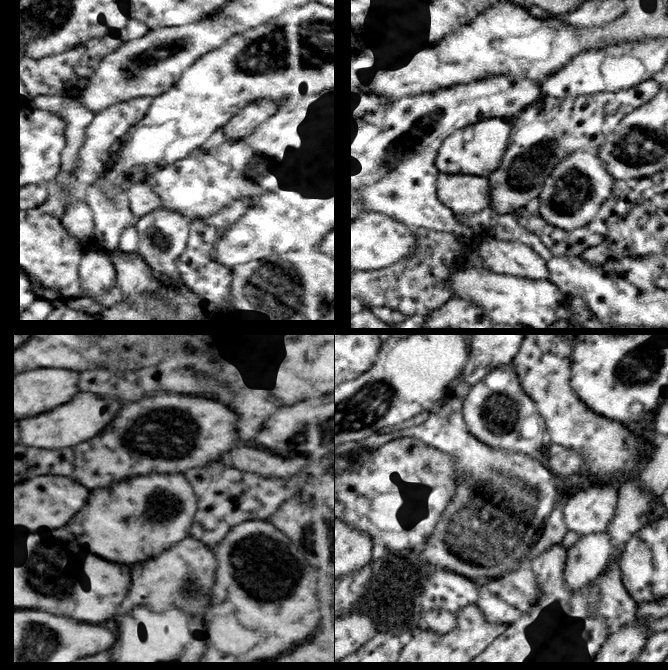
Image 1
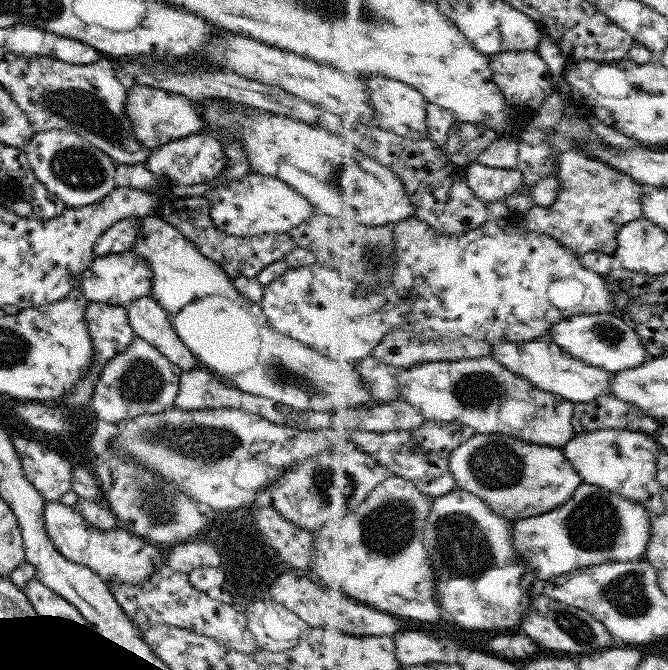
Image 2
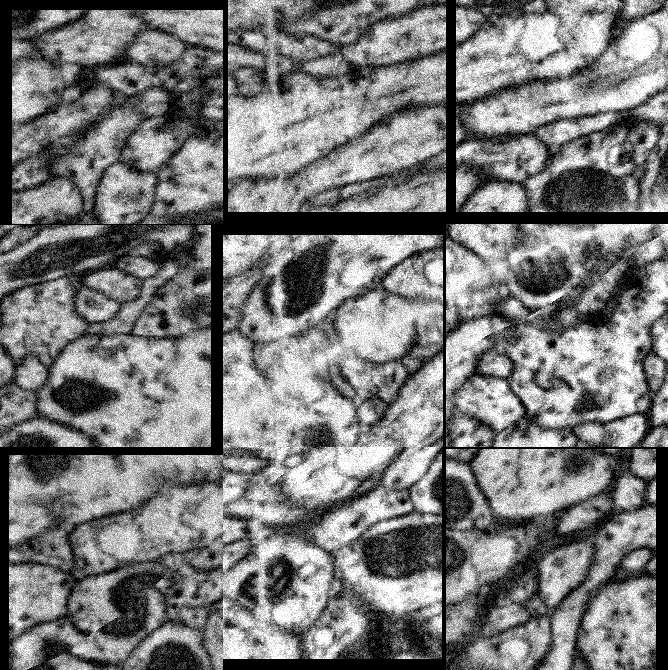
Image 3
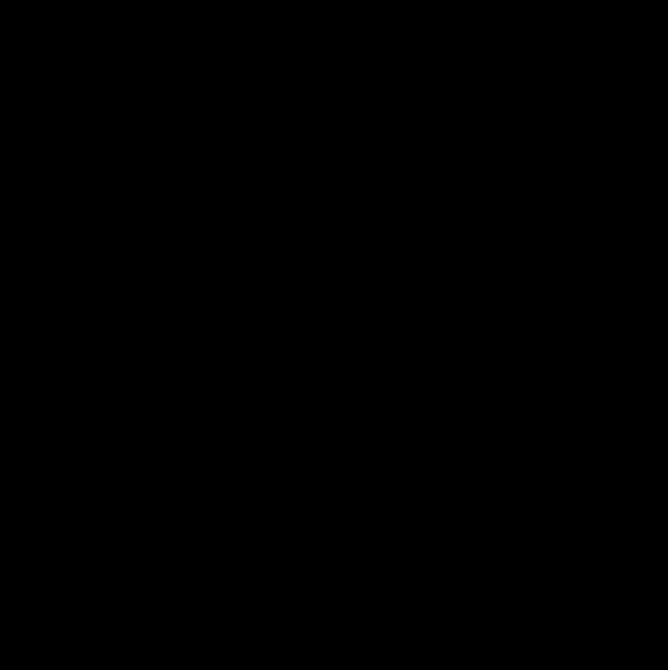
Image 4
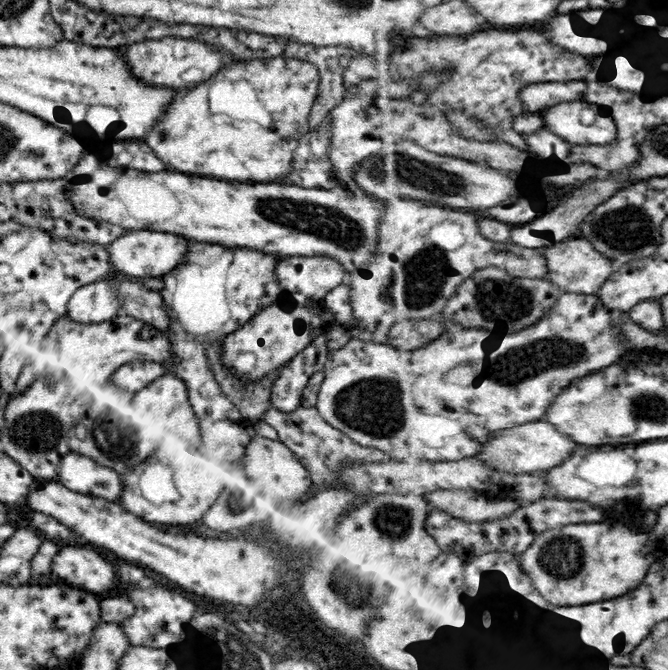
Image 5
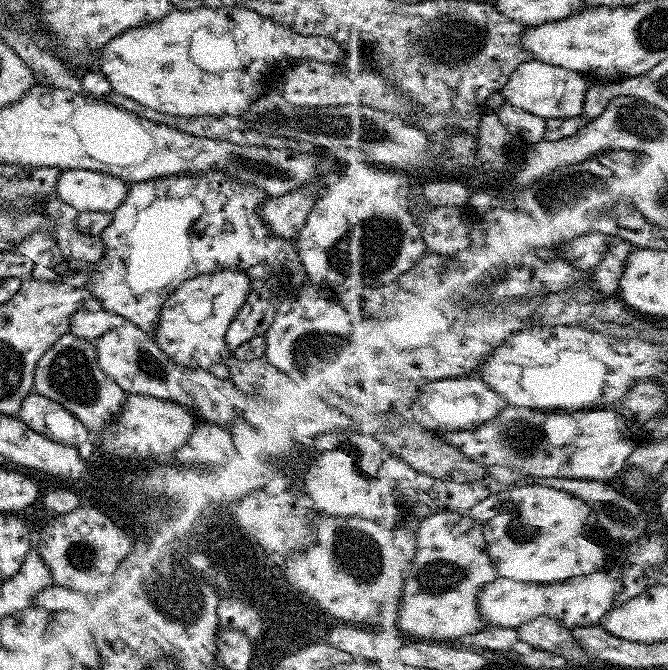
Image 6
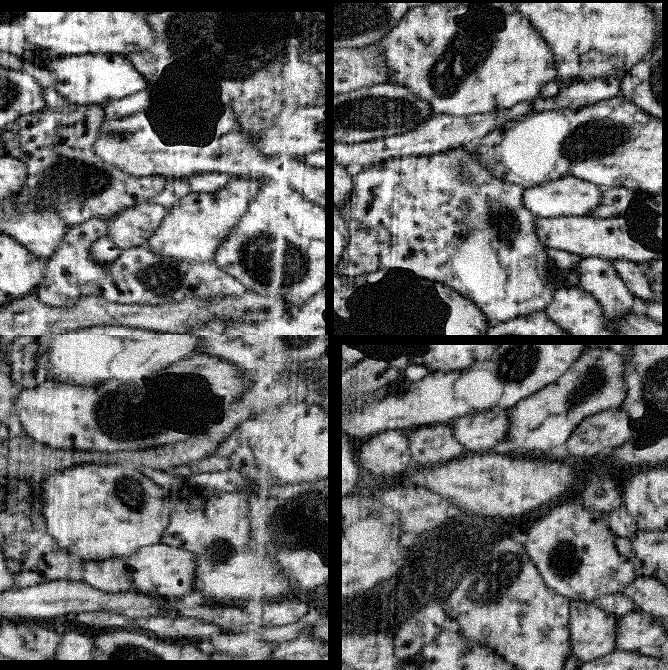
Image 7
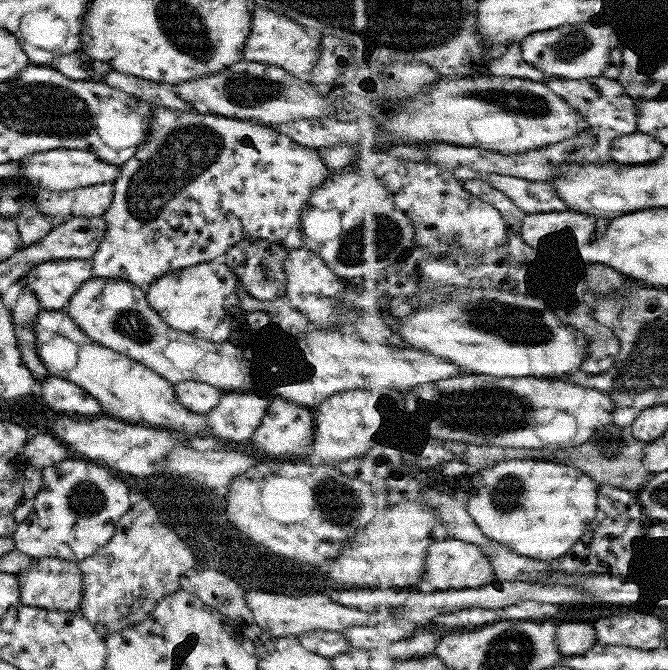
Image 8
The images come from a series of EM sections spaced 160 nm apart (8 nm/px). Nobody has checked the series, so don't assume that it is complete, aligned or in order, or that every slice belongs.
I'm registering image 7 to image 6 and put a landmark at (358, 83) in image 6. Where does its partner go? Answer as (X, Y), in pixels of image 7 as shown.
(287, 81)

